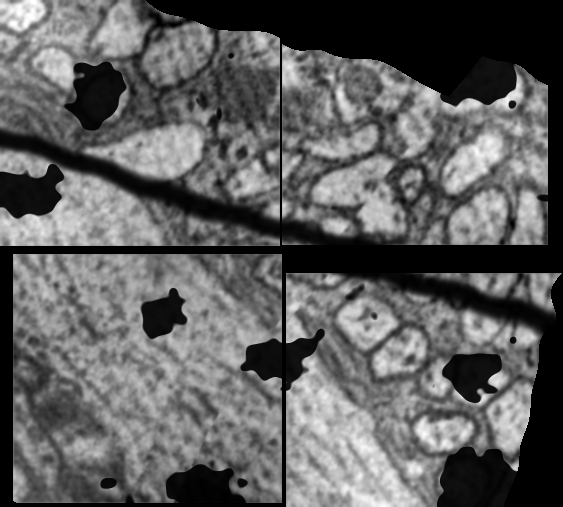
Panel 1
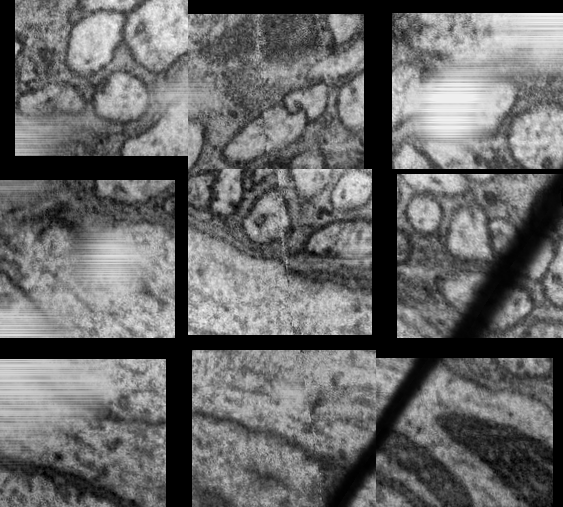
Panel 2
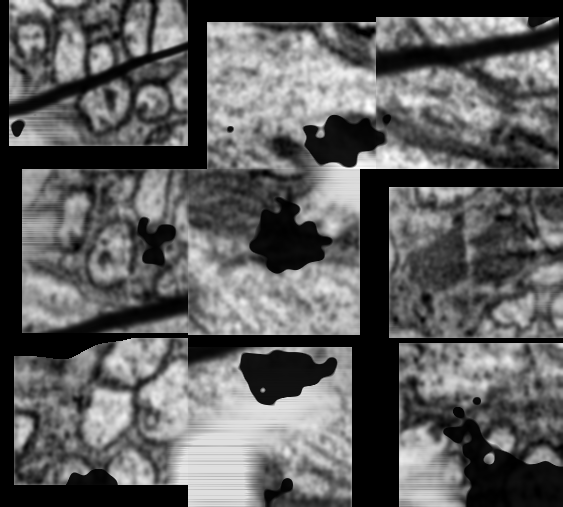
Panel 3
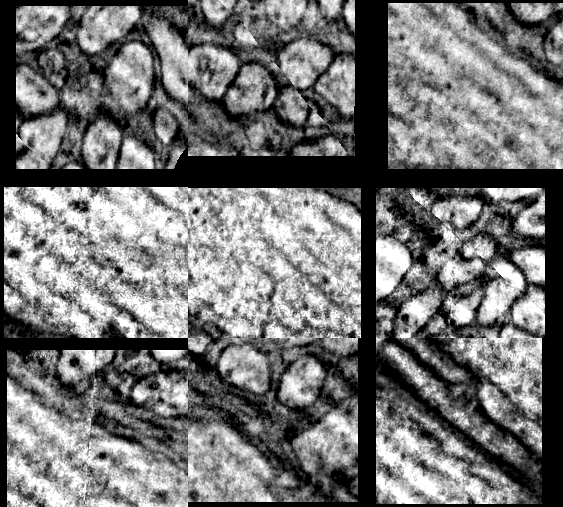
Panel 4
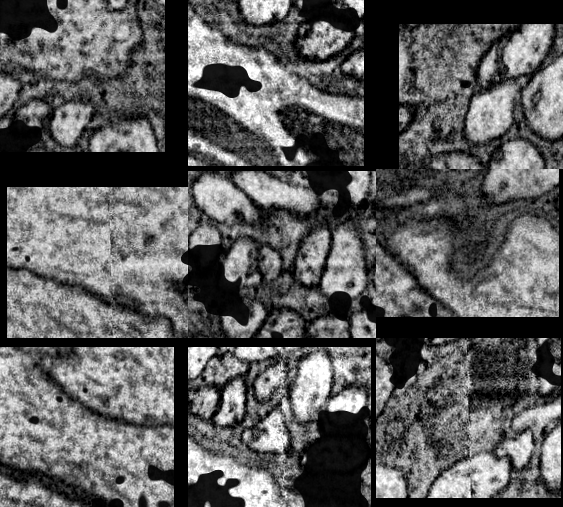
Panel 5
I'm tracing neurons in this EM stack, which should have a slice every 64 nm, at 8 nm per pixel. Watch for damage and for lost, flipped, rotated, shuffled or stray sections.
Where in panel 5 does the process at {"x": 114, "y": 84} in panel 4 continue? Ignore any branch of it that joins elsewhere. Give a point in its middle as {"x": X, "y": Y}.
{"x": 128, "y": 146}

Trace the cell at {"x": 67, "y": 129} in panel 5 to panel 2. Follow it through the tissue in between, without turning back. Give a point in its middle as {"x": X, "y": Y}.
{"x": 500, "y": 96}

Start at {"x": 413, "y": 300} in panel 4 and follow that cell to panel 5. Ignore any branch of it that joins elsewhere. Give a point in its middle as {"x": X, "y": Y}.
{"x": 232, "y": 408}

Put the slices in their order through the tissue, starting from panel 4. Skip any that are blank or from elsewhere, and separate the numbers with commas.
4, 1, 3, 2, 5

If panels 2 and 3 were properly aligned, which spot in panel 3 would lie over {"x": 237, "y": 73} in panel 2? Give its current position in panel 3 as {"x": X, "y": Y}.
{"x": 450, "y": 290}

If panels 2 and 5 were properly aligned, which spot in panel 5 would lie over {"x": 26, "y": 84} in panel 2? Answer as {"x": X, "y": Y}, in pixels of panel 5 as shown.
{"x": 428, "y": 140}

